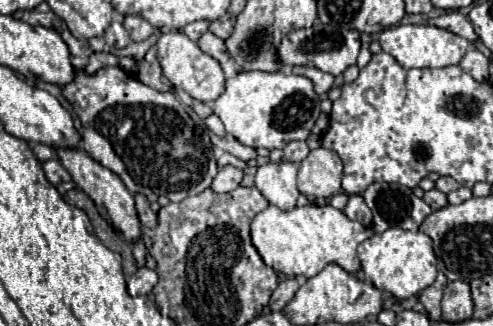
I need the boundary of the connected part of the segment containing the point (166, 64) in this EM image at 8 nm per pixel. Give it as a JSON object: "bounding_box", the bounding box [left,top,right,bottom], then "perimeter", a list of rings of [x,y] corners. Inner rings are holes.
{"bounding_box":[156,30,224,102],"perimeter":[[[172,30],[168,34],[162,34],[158,38],[156,48],[158,48],[158,62],[164,70],[164,76],[172,82],[172,86],[182,88],[192,98],[202,100],[202,102],[214,102],[224,92],[224,72],[220,64],[212,56],[204,54],[198,48],[198,44],[190,40],[184,32]]]}

